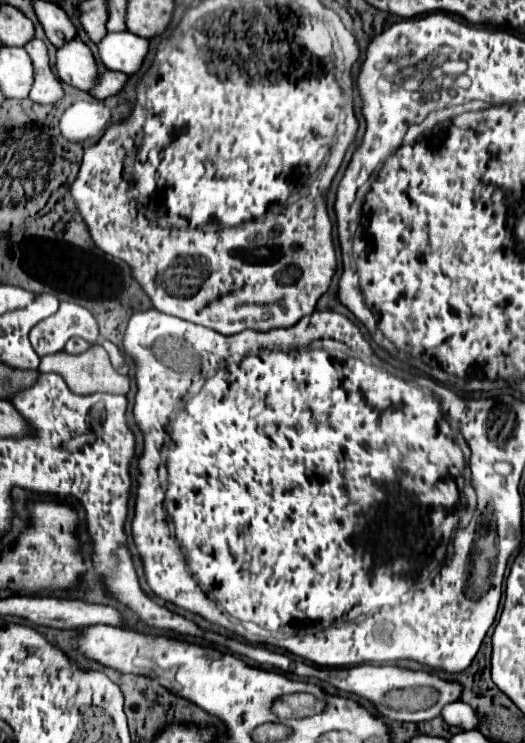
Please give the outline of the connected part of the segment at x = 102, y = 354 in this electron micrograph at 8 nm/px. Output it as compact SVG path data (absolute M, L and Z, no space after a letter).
M100 346L72 356L62 350L60 356L74 358L74 372L66 374L66 384L74 394L90 394L90 392L126 394L130 388L128 376L118 376L118 372L114 372L106 356L106 350Z

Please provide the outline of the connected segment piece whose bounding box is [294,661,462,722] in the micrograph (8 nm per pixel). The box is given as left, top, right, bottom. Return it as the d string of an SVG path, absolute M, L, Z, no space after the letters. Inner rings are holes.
M303 661L296 662L294 673L302 678L316 678L316 680L322 680L322 682L328 682L332 684L336 690L342 690L342 692L350 692L350 694L356 694L360 698L366 698L370 702L374 702L378 714L386 720L396 720L396 722L426 722L426 720L432 720L438 716L438 712L442 710L444 704L448 702L456 702L460 698L460 684L456 682L446 682L434 674L428 674L428 672L412 672L412 670L406 670L406 668L398 668L398 666L374 666L374 664L362 664L362 666L354 666L354 668L316 668L316 666L310 666L310 664L304 664ZM408 686L430 686L434 690L438 690L440 698L438 702L428 708L428 710L420 710L420 712L394 712L390 708L386 708L382 704L382 696L388 692L388 690L394 690L394 688L408 688Z

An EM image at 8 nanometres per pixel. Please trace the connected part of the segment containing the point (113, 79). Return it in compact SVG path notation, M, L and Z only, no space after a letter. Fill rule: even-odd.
M112 70L100 72L96 76L94 88L90 90L90 96L98 98L98 100L104 100L108 96L114 96L124 84L126 84L126 74L124 72L112 72Z

